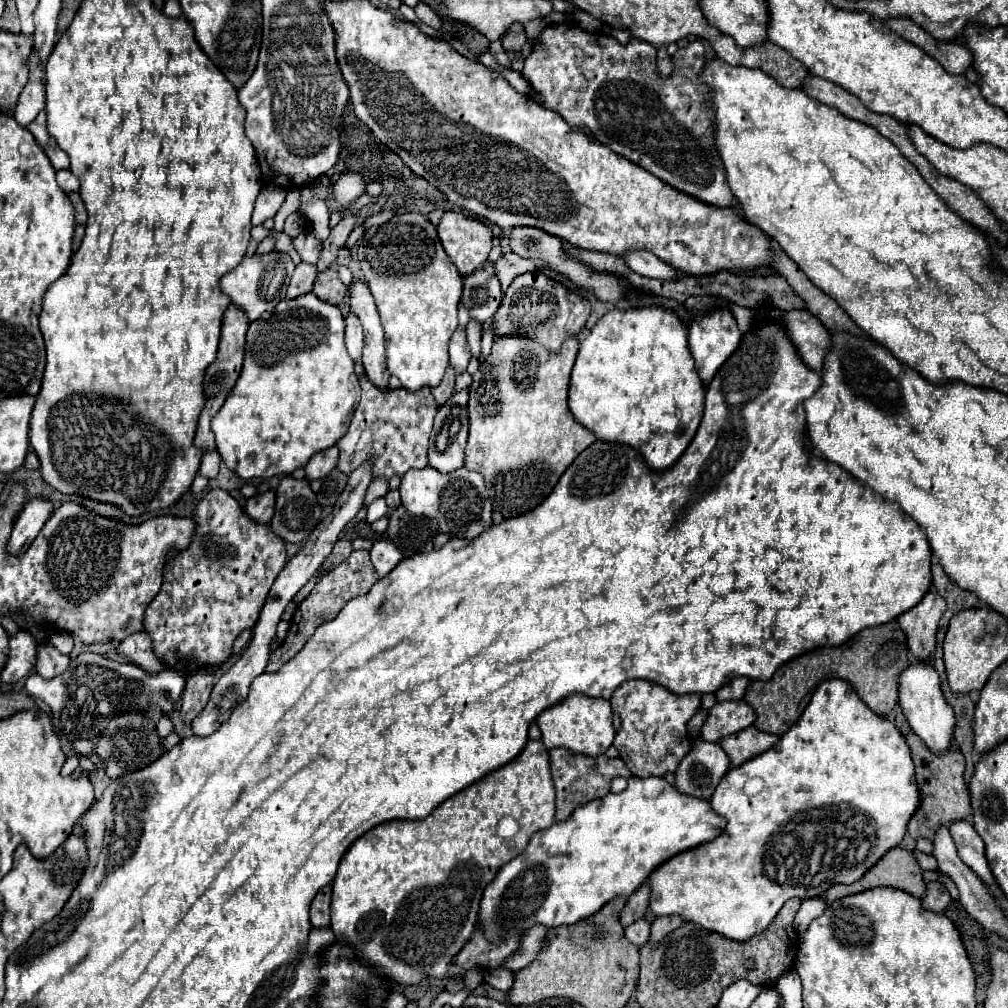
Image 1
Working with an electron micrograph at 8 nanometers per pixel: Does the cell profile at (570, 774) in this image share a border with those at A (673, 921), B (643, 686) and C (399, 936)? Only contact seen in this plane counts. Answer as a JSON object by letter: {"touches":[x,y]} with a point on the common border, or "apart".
{"A":"apart","B":{"touches":[625,765]},"C":{"touches":[553,784]}}

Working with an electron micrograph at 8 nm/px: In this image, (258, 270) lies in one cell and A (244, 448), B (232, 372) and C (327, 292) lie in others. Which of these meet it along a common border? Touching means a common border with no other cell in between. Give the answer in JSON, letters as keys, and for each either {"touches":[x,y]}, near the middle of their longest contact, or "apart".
{"A":{"touches":[268,310]},"B":{"touches":[242,310]},"C":"apart"}

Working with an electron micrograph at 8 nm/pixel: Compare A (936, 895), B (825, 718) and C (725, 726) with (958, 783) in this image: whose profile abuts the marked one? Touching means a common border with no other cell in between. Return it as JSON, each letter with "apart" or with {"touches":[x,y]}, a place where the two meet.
{"A":"apart","B":{"touches":[914,777]},"C":"apart"}

